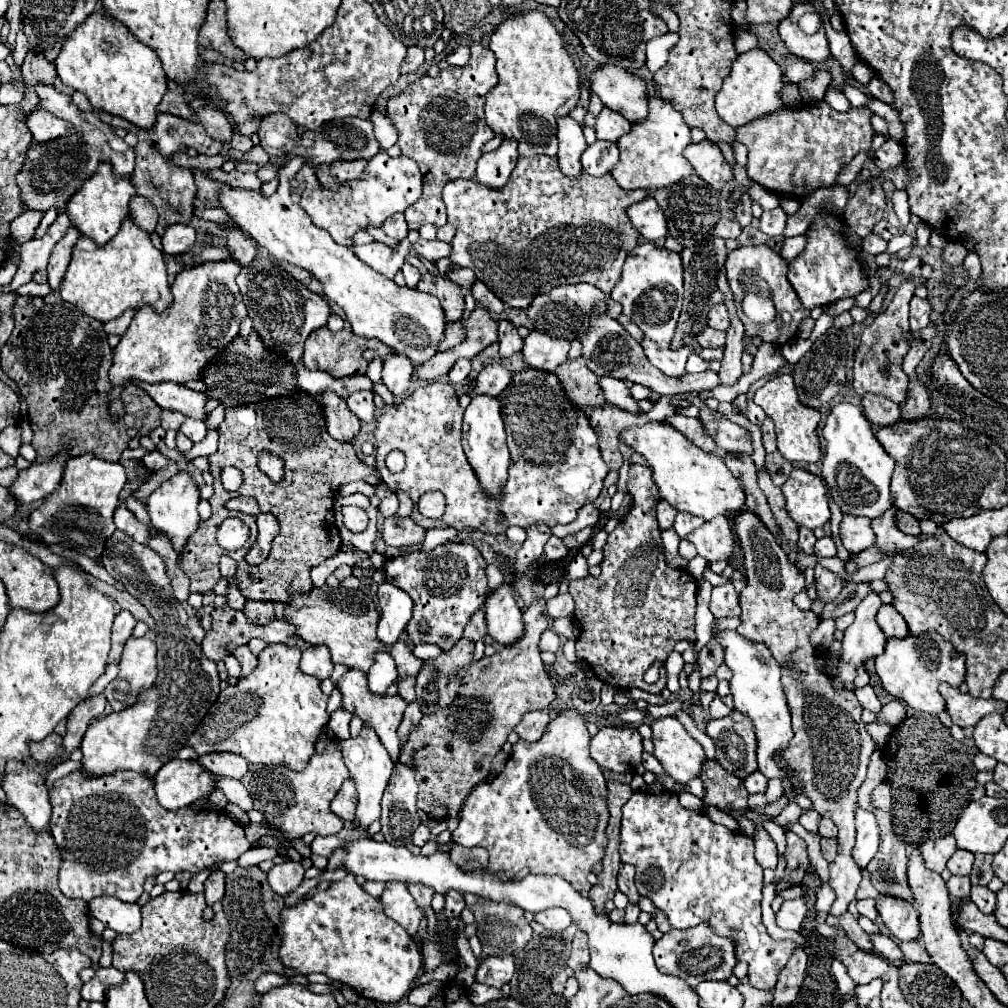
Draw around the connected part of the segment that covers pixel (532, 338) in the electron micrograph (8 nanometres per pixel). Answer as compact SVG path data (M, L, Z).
M530 332L530 336L524 340L522 348L522 358L528 368L534 370L544 370L544 372L554 372L562 362L566 362L570 350L570 342L550 338L548 334L540 332Z

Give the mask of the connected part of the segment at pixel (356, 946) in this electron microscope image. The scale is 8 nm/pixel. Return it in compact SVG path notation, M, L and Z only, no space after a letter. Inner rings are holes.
M348 874L344 880L332 882L326 890L310 896L310 900L300 898L296 906L282 908L282 946L278 954L284 968L292 968L304 976L322 972L330 980L350 986L358 996L386 1004L396 1004L408 996L422 968L422 954L418 950L418 944L400 924L386 918L382 912L382 902L366 894L356 884L352 874Z

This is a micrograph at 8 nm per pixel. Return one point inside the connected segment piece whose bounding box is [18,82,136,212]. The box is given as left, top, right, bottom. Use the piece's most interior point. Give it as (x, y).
(45, 182)

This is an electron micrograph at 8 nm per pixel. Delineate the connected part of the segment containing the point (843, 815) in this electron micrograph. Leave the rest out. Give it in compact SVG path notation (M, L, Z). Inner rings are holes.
M742 508L734 516L734 534L744 552L746 588L740 592L742 624L738 634L754 642L762 642L774 660L782 668L782 686L792 716L794 738L782 752L782 760L794 770L804 784L804 794L812 800L814 810L822 818L836 822L838 830L838 854L830 862L830 886L836 892L836 900L830 908L832 916L842 916L848 904L854 900L860 884L860 868L852 860L854 848L854 808L858 804L856 790L866 778L870 754L876 750L866 724L862 722L862 708L854 692L834 692L830 678L816 670L816 648L808 636L818 626L818 616L812 610L800 610L792 598L804 588L804 574L788 562L784 550L764 522L754 512Z

